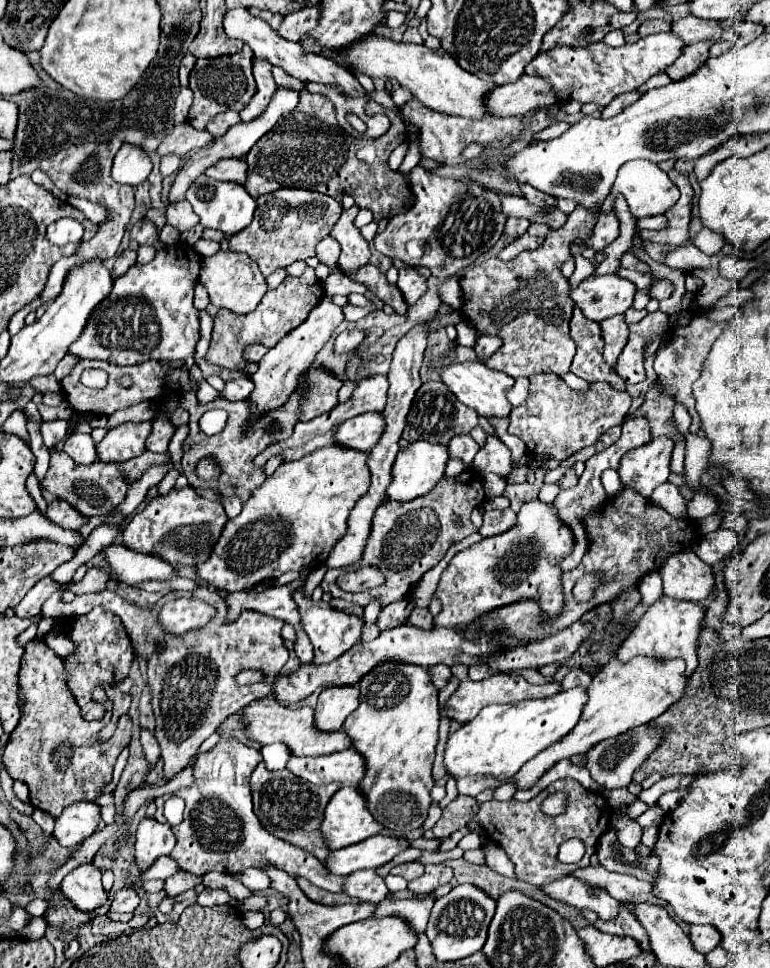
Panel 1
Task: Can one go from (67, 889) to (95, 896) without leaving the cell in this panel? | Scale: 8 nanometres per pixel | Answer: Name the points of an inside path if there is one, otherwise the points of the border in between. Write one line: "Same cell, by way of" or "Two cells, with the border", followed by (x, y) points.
Same cell, by way of (81, 893)

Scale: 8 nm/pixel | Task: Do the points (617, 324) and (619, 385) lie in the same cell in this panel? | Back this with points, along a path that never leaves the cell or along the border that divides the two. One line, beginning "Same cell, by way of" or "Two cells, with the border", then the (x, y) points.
Two cells, with the border (599, 322), (599, 330), (601, 330), (601, 336), (604, 344), (603, 356), (605, 357), (606, 363), (615, 368)

